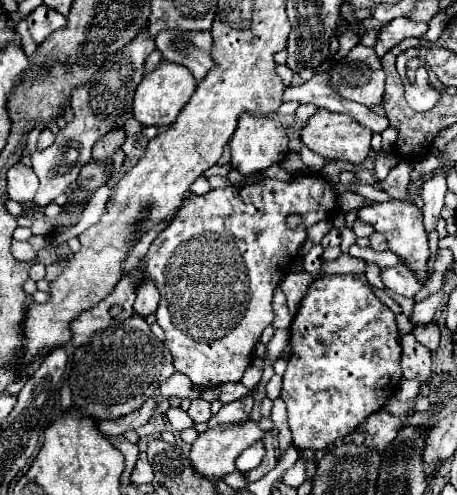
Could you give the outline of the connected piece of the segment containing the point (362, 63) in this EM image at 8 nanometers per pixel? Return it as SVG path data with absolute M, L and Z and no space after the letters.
M356 45L354 49L350 49L348 57L342 59L334 69L332 69L332 85L334 89L338 89L338 93L342 93L342 97L362 103L366 107L374 107L380 105L382 95L384 95L384 69L380 63L380 57L376 55L374 47L366 47L366 45Z

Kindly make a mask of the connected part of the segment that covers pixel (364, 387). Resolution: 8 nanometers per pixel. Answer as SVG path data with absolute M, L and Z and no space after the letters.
M348 273L348 275L330 275L330 277L320 277L316 279L308 293L304 295L300 309L290 325L290 347L292 353L288 357L288 369L284 373L284 381L282 381L282 399L286 403L288 409L288 423L290 423L290 431L294 437L294 445L298 449L326 449L330 443L334 443L336 439L352 433L368 415L376 413L378 409L382 409L386 405L386 401L392 397L392 393L398 391L400 379L402 379L402 369L400 369L400 337L398 337L398 329L396 329L396 319L394 313L374 295L374 289L370 287L370 283L366 281L364 275L356 275L356 273Z

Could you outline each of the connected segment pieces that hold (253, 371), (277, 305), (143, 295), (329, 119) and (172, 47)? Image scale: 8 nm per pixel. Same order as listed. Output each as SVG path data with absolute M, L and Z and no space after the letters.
M250 365L250 367L246 369L244 377L242 377L242 383L244 383L246 387L254 389L254 385L258 385L258 383L260 383L260 377L262 377L262 369L260 369L260 367L254 367L254 365Z
M276 289L272 305L274 305L274 321L272 321L272 325L274 325L276 329L288 327L290 321L292 321L292 315L290 315L290 311L288 311L288 307L286 307L286 295L282 293L282 289Z
M146 281L140 285L138 293L136 293L136 303L134 303L134 311L142 317L148 317L156 311L158 307L158 301L160 301L160 293L154 285L154 281Z
M318 109L308 119L308 125L302 129L300 137L302 137L302 141L312 151L320 153L324 159L342 159L342 161L350 161L350 163L358 165L370 153L370 137L372 137L372 131L366 129L366 127L362 127L352 117L346 117L346 115L340 115L340 113L332 113L328 109Z
M164 29L156 35L156 49L166 61L180 63L190 69L196 81L202 81L204 73L210 69L210 31L182 31Z

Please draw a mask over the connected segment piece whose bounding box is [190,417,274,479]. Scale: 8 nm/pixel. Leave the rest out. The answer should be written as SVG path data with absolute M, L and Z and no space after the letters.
M262 417L260 423L254 421L246 421L246 423L238 423L238 425L218 425L212 429L206 429L204 433L200 433L200 437L192 443L192 451L190 451L190 459L192 459L192 467L198 475L202 477L216 477L220 479L226 473L234 471L234 459L238 457L238 453L242 453L244 449L248 449L252 443L264 439L264 435L268 431L272 431L272 419L270 417Z

